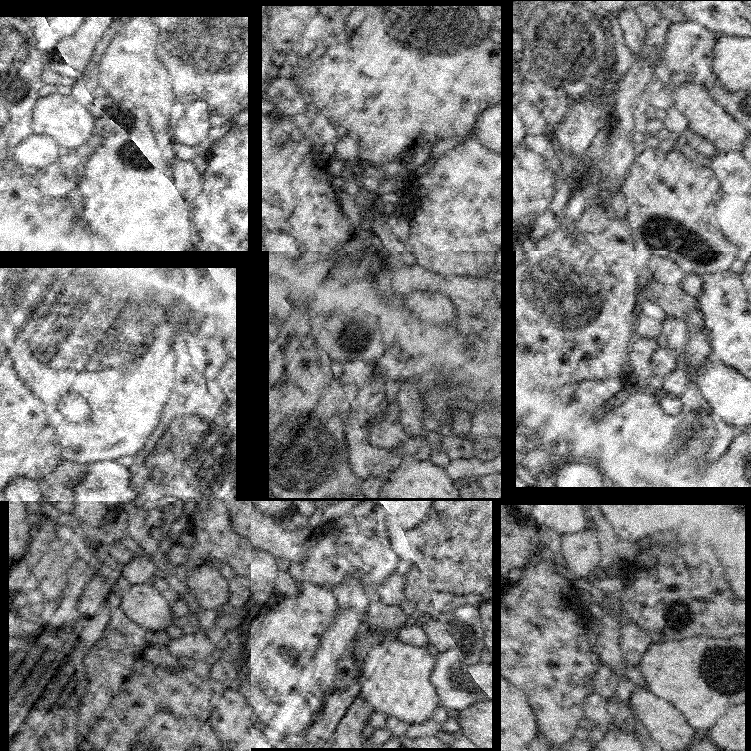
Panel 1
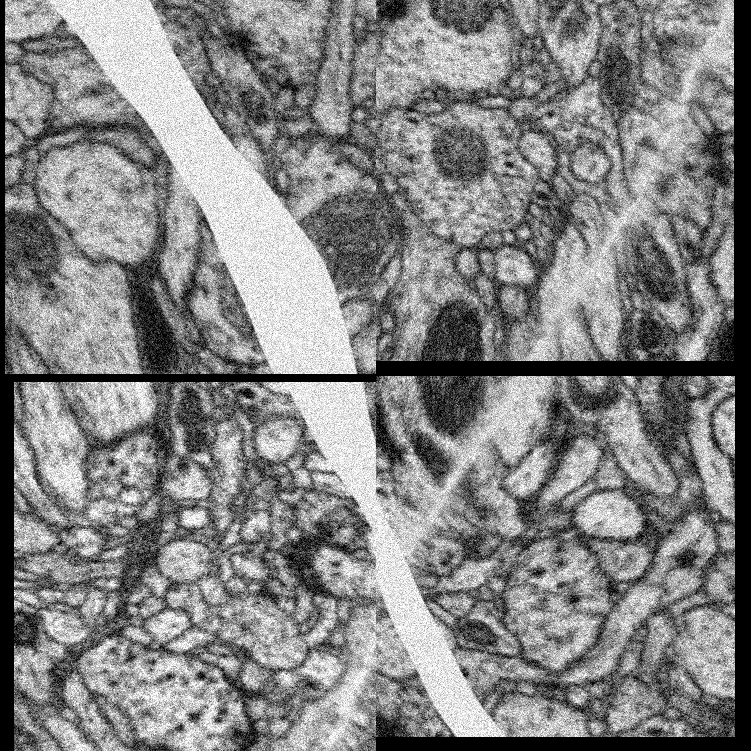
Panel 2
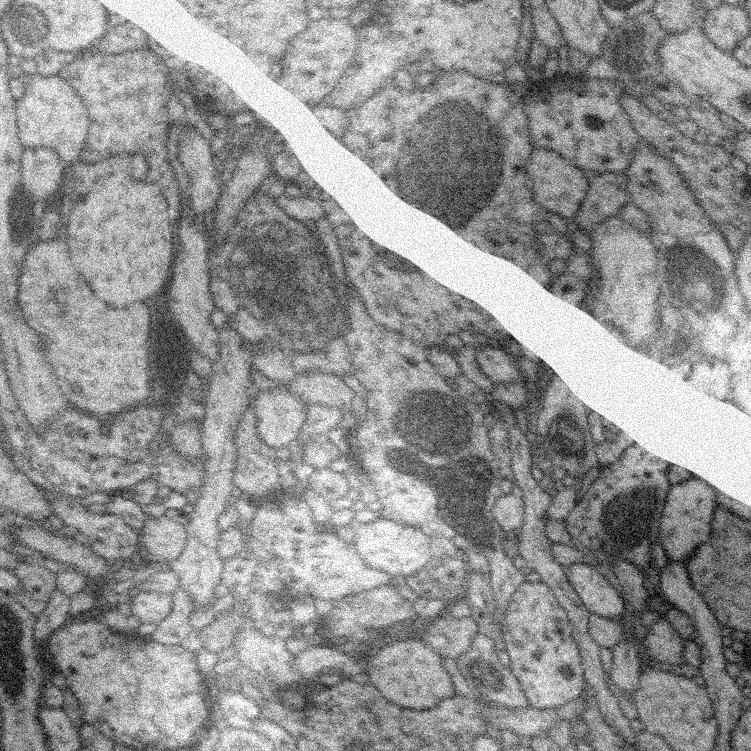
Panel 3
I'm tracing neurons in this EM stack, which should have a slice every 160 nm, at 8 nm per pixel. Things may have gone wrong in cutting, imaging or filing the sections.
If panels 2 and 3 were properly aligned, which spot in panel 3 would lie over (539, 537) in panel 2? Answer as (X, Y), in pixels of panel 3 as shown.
(528, 572)

